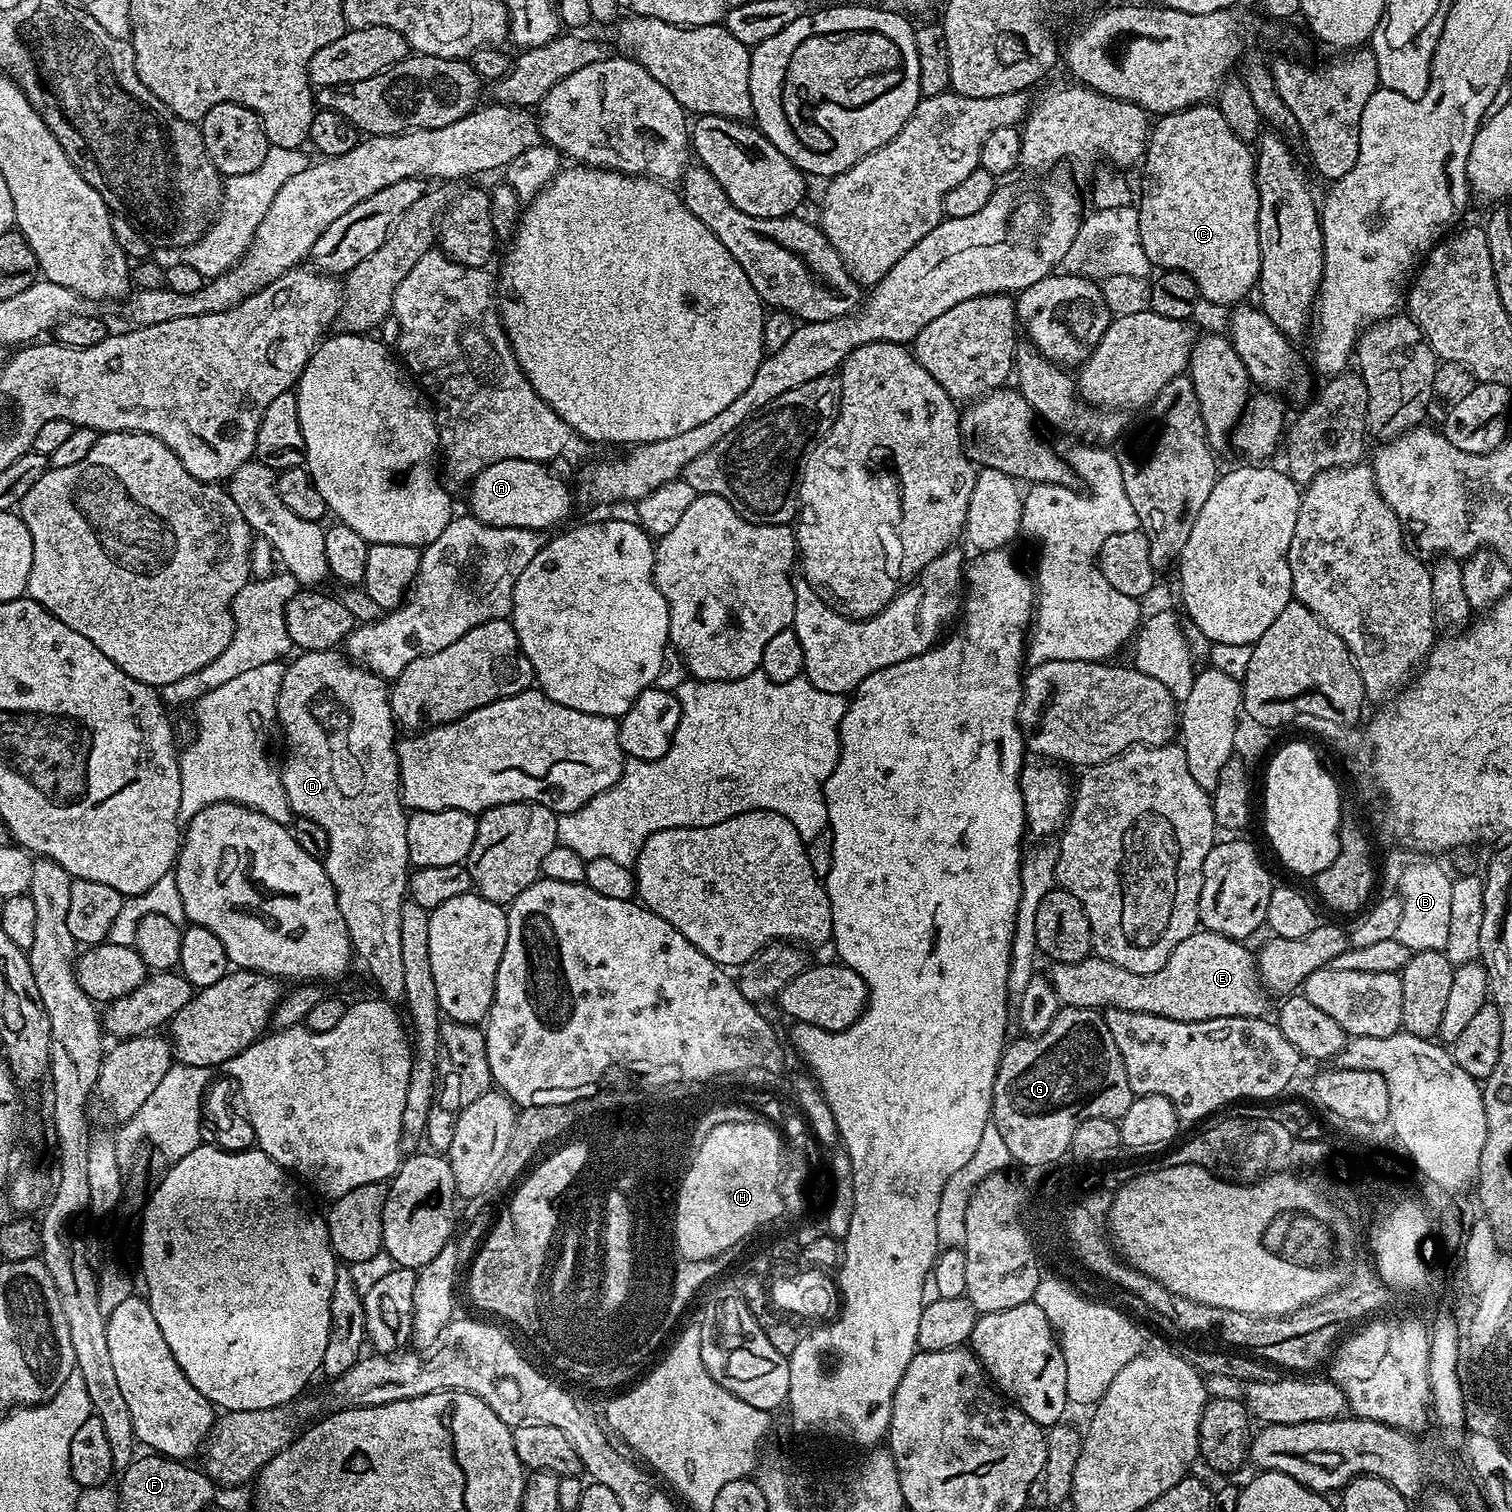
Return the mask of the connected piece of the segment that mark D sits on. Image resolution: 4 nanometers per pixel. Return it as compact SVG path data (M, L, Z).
M336 650L300 652L297 655L297 660L292 665L289 663L284 669L282 686L274 709L274 716L280 719L280 728L284 731L284 736L288 739L289 744L288 761L282 764L280 777L293 813L299 819L318 822L318 826L322 826L322 830L326 830L328 849L322 863L336 891L338 910L346 922L346 930L350 934L353 953L358 957L359 963L360 960L364 963L365 970L372 975L372 980L376 983L377 990L380 991L377 993L389 1002L400 1002L403 1001L406 990L402 975L402 906L406 903L410 865L408 863L408 847L406 846L408 816L400 799L400 760L396 757L398 740L396 728L398 729L398 724L392 714L392 698L386 681L380 676L375 676L370 670L360 667L359 664L352 663L347 655L340 653L339 656L338 653L339 651Z

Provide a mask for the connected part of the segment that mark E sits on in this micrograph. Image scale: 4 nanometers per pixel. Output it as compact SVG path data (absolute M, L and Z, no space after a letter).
M1197 930L1190 938L1182 938L1178 946L1166 958L1166 966L1162 970L1154 970L1154 974L1134 974L1134 970L1126 970L1126 966L1118 966L1114 962L1104 960L1098 955L1087 956L1082 962L1073 964L1053 963L1052 969L1046 972L1054 986L1054 994L1058 994L1061 1005L1065 1008L1094 1008L1107 1010L1121 1008L1142 1014L1154 1014L1171 1020L1182 1022L1202 1022L1210 1018L1254 1018L1263 1017L1268 1008L1269 993L1260 982L1258 960L1248 953L1247 943L1232 940L1217 932Z

